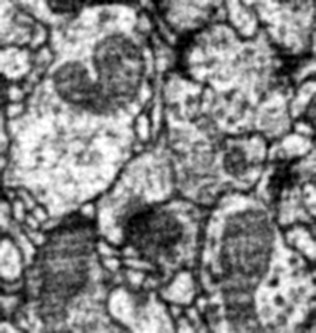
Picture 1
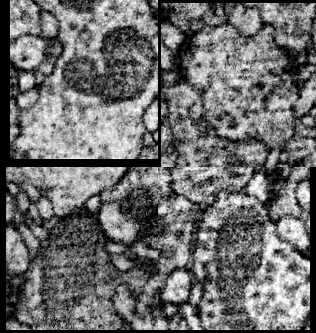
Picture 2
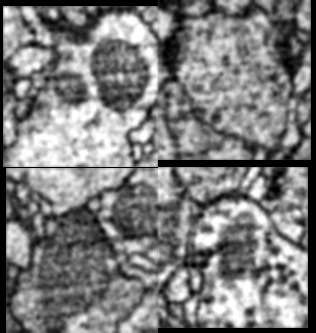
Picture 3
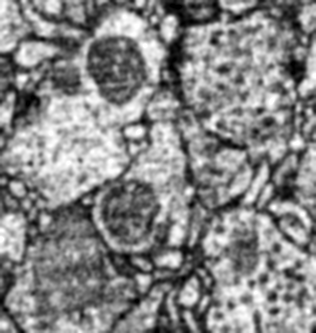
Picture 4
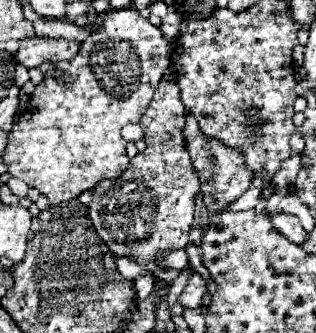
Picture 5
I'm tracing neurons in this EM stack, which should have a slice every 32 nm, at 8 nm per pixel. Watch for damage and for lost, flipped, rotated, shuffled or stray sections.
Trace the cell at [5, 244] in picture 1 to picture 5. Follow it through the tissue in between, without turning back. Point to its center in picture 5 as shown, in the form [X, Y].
[11, 237]

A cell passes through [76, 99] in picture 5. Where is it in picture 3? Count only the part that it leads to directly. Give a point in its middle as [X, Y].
[74, 146]

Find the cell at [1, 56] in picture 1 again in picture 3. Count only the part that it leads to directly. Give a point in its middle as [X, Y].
[29, 60]

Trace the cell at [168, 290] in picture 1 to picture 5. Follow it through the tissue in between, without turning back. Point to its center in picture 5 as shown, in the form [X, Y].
[193, 295]

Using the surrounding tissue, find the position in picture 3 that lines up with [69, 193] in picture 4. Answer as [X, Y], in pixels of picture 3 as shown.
[75, 194]

